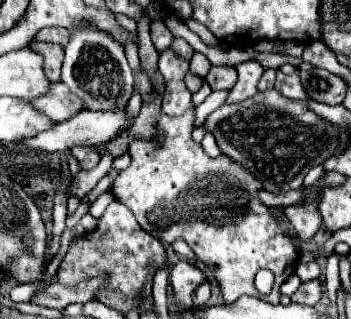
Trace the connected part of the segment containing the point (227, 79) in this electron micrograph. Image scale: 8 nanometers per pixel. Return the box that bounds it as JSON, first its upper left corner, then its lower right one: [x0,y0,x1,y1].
[207,67,237,89]

